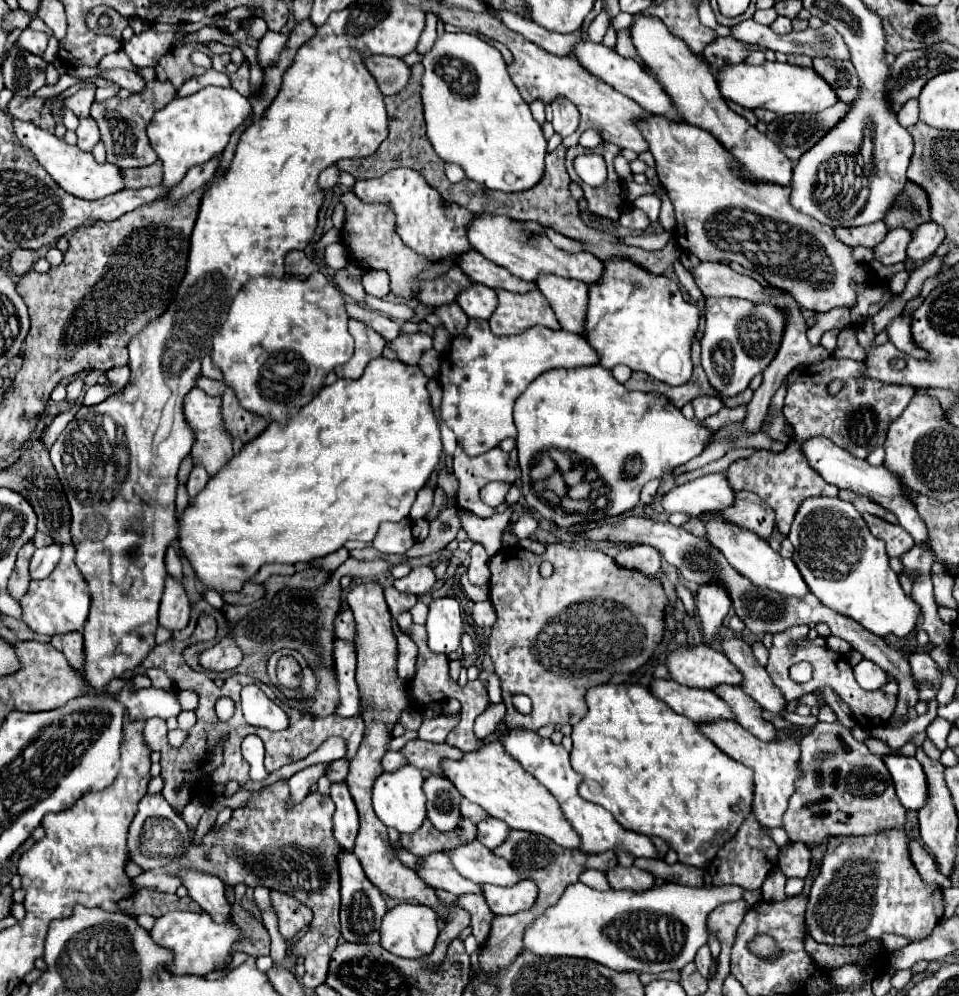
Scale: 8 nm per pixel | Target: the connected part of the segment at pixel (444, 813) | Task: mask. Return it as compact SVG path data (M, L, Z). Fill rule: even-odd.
M429 776L425 780L425 794L427 794L427 818L439 832L451 832L459 828L461 820L461 794L457 788L441 776Z

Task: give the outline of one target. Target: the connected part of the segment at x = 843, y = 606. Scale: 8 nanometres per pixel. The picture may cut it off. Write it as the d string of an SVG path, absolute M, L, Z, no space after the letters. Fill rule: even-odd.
M809 498L797 510L793 520L789 540L795 546L793 562L799 568L805 584L809 590L829 608L837 610L839 614L853 618L863 628L873 632L875 636L889 636L895 634L897 638L909 636L917 628L917 620L921 618L921 608L911 600L901 584L897 574L889 568L889 556L885 554L885 542L873 538L861 514L849 504L839 498Z

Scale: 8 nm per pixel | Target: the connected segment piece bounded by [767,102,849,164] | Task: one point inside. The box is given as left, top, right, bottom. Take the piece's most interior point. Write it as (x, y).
(795, 133)

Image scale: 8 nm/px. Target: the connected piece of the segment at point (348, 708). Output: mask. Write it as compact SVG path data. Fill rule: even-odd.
M335 640L335 673L339 682L341 706L337 712L341 716L355 716L357 712L357 686L355 686L355 666L357 652L355 644L347 644L345 640Z

